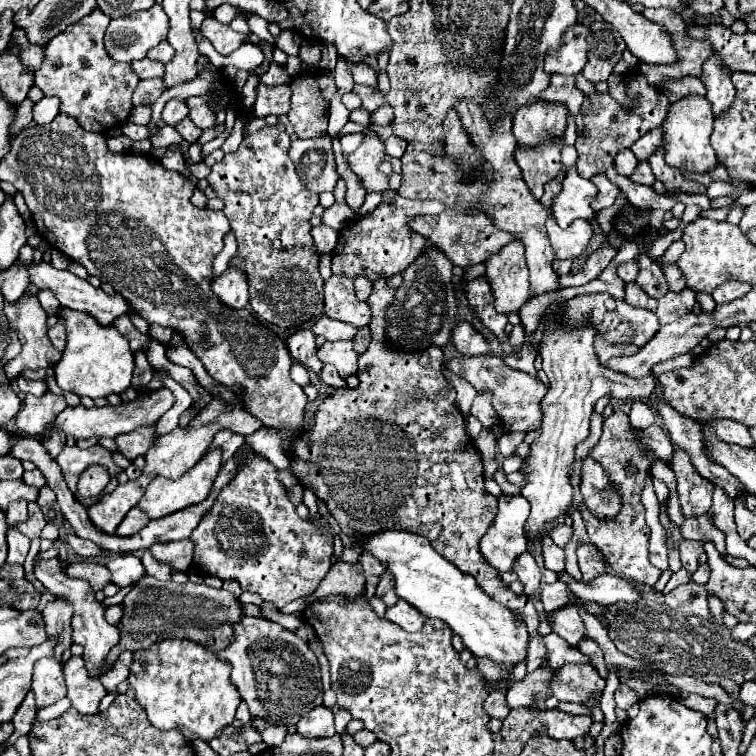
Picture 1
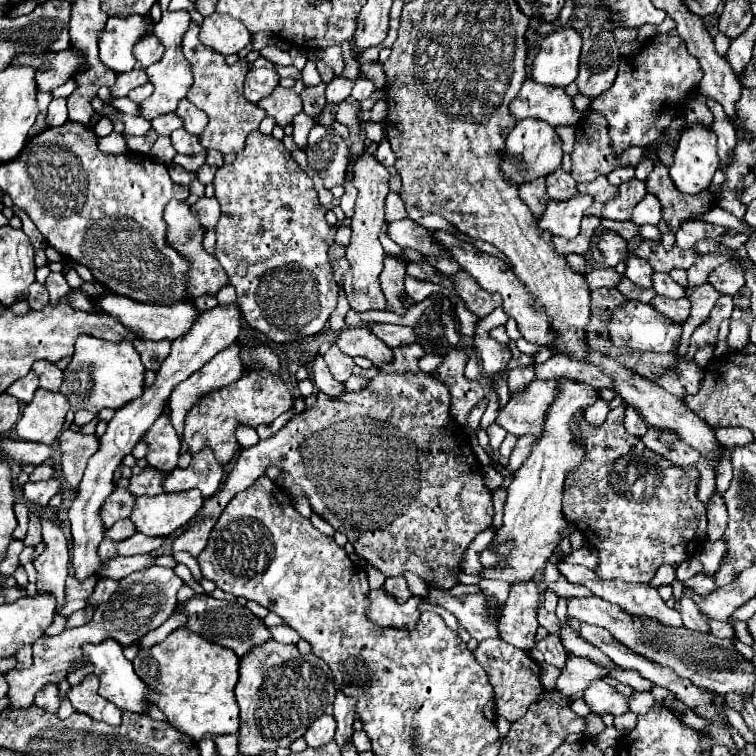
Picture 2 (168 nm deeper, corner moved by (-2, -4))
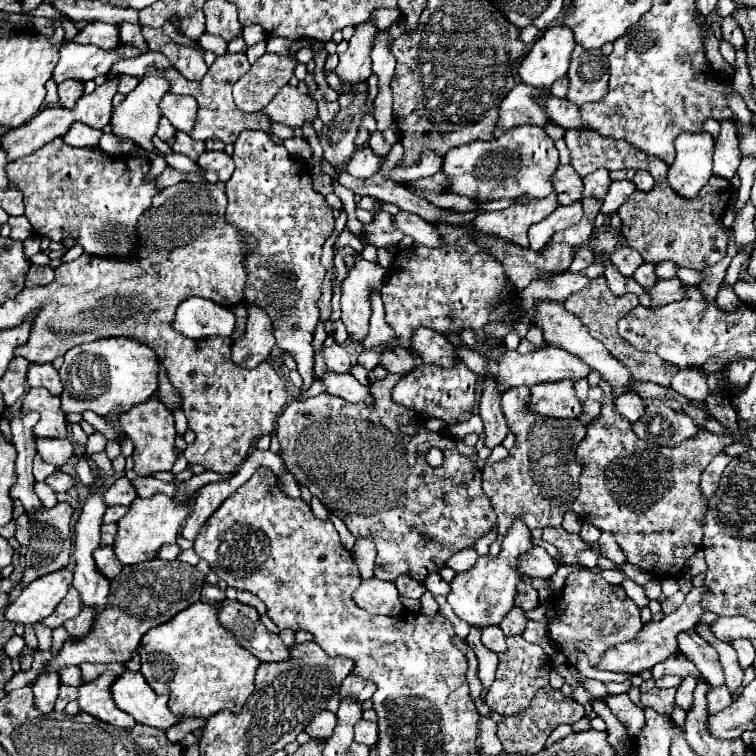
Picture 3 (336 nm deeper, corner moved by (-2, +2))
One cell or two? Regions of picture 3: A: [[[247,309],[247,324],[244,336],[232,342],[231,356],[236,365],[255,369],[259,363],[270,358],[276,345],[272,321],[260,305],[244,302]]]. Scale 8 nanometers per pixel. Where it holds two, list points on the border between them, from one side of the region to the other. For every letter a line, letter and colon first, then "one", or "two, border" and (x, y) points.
A: one

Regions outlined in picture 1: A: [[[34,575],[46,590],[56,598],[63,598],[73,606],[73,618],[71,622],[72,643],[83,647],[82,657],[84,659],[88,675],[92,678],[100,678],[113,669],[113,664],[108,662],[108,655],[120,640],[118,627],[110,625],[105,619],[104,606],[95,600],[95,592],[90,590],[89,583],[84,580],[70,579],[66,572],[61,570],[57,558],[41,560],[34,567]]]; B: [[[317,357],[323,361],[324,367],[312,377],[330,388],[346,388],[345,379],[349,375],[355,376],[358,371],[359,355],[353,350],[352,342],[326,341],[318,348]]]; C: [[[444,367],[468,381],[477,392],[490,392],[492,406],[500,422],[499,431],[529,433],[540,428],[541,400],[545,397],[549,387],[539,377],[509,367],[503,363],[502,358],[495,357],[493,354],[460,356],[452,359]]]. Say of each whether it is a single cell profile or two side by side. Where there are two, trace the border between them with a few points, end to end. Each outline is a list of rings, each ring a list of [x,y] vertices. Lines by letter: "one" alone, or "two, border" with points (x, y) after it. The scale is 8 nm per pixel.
A: one
B: two, border (324, 364), (329, 363), (344, 379)
C: one

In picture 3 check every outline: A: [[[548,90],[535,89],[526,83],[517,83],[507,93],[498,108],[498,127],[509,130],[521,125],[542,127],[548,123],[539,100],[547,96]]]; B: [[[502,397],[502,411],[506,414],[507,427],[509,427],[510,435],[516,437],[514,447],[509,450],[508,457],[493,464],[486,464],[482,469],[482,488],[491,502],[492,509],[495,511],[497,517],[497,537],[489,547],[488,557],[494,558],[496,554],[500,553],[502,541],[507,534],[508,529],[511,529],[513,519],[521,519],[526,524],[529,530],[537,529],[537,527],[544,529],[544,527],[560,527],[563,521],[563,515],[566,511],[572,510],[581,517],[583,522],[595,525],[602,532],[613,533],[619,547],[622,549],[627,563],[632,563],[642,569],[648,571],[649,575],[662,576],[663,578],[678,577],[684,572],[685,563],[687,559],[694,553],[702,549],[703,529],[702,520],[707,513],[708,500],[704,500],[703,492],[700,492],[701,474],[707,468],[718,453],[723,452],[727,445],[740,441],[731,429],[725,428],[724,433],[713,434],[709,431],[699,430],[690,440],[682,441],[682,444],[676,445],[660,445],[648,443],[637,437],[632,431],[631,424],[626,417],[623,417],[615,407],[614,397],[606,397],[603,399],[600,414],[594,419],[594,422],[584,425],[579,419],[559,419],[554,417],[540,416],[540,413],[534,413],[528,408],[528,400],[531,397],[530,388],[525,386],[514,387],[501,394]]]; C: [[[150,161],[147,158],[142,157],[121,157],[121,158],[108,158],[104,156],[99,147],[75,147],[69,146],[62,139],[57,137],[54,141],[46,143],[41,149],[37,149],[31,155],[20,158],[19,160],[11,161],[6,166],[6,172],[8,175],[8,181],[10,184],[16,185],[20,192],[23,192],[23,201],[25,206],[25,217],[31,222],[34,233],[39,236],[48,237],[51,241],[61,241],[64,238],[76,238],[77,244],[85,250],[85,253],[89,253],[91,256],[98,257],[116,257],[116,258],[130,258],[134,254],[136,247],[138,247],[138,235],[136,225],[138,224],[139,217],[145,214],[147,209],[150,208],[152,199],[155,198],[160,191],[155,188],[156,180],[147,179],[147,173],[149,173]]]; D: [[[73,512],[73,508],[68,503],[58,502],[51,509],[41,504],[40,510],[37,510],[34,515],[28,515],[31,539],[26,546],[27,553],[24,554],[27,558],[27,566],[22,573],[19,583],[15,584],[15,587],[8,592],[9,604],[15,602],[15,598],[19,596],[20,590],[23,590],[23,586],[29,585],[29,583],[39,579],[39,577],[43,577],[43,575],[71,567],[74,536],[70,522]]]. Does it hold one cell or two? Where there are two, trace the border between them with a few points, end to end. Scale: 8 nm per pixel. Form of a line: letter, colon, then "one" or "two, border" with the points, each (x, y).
A: one
B: two, border (586, 425), (586, 433), (575, 449), (582, 466), (579, 492), (571, 509)
C: one
D: one

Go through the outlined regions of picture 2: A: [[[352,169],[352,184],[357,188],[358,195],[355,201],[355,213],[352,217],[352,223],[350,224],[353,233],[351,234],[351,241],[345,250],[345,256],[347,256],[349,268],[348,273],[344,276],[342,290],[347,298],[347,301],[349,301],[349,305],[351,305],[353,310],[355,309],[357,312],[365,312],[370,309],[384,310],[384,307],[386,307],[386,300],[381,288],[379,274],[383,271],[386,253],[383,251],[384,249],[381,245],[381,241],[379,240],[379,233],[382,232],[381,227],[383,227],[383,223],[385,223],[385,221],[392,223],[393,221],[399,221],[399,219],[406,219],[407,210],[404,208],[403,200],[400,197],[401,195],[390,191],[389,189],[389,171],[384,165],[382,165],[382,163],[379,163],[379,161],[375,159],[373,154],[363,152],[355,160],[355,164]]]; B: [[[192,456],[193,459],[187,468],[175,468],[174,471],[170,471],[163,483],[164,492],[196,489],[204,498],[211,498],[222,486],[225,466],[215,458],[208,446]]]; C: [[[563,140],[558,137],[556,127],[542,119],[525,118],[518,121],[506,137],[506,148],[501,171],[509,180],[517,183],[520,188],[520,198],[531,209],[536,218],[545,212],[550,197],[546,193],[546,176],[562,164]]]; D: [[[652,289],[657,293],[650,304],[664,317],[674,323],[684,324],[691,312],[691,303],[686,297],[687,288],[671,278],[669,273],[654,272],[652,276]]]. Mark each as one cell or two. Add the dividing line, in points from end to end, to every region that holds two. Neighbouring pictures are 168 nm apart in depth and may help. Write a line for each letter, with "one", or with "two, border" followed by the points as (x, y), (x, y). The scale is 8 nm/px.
A: two, border (390, 191), (384, 198), (385, 220)
B: one
C: two, border (545, 176), (538, 176), (518, 184)
D: two, border (657, 295), (677, 299), (685, 297)

